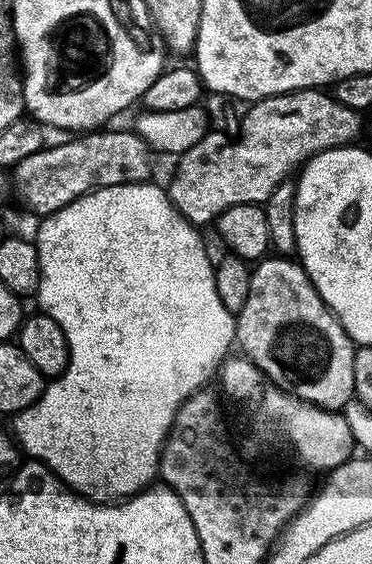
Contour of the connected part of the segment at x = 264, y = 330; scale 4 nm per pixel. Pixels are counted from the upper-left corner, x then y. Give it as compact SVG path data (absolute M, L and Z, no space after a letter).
M270 255L253 266L248 299L244 299L244 307L236 315L236 345L243 349L239 350L262 373L263 378L273 388L281 389L287 397L325 411L342 411L351 404L354 397L352 359L356 346L343 331L338 318L320 299L301 264Z

